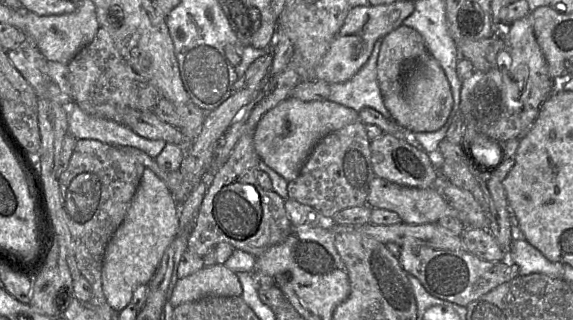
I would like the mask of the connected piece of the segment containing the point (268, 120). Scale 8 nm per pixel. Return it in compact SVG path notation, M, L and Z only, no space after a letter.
M294 97L266 112L254 130L254 148L261 161L287 182L296 179L314 146L329 133L359 121L359 113L327 100L305 102Z

